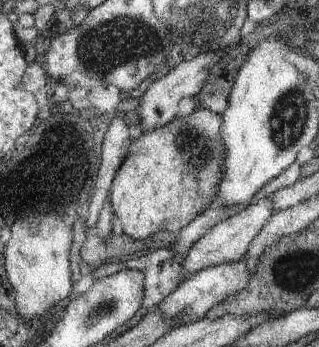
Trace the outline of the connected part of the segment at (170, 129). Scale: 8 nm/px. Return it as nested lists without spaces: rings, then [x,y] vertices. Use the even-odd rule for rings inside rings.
[[[196,107],[192,114],[175,117],[163,126],[139,133],[130,141],[125,158],[115,173],[109,200],[114,215],[122,224],[123,234],[143,240],[155,232],[176,233],[205,209],[217,204],[226,157],[224,139],[219,136],[221,117],[205,107]]]

